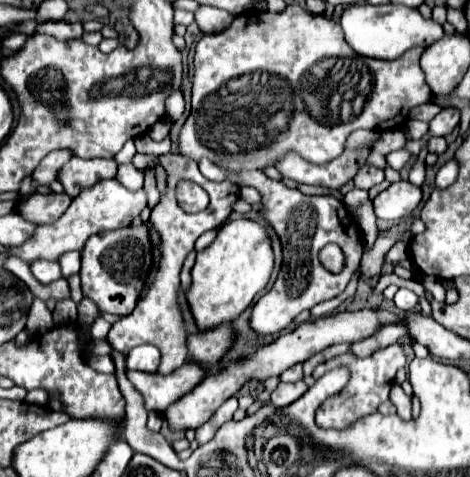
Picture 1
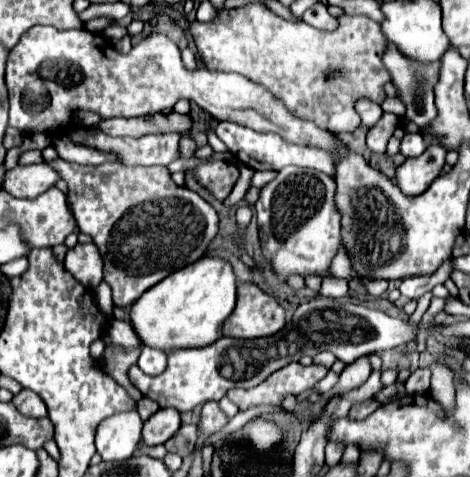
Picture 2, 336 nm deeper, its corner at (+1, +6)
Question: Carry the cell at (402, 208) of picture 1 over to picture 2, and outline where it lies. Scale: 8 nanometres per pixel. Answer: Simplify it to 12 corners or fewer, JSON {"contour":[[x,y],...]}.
{"contour":[[432,144],[396,168],[406,196],[422,194],[442,172],[446,152]]}

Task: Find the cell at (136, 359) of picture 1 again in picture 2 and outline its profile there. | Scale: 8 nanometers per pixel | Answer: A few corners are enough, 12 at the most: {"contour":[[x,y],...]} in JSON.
{"contour":[[142,346],[138,366],[146,374],[166,368],[166,352]]}

